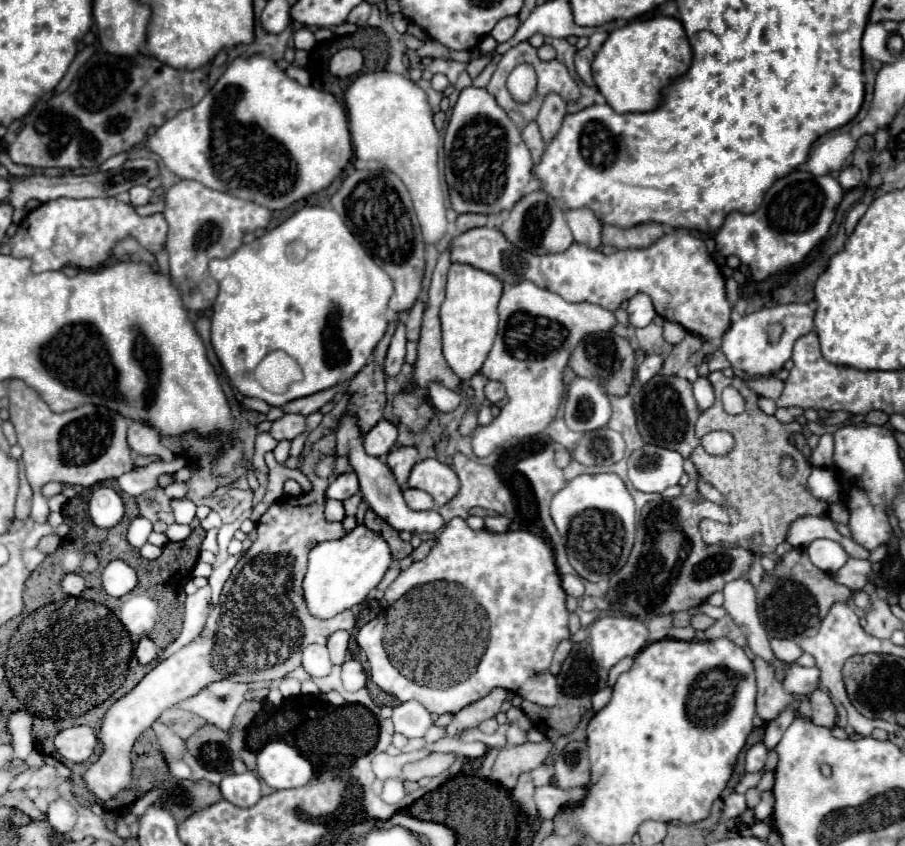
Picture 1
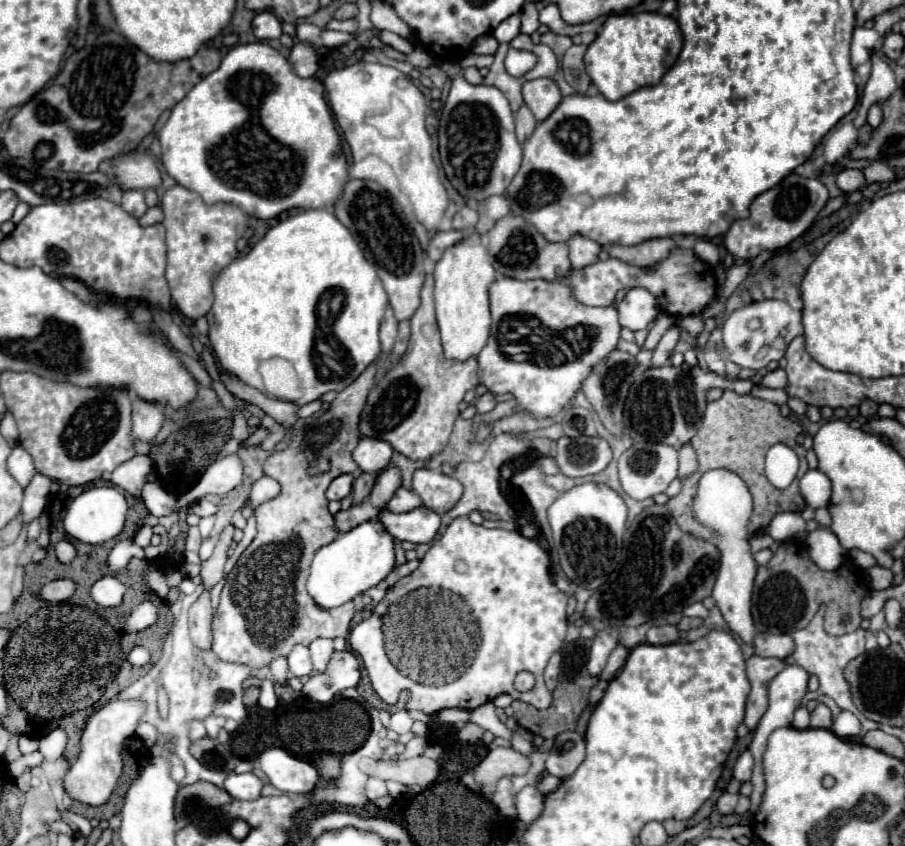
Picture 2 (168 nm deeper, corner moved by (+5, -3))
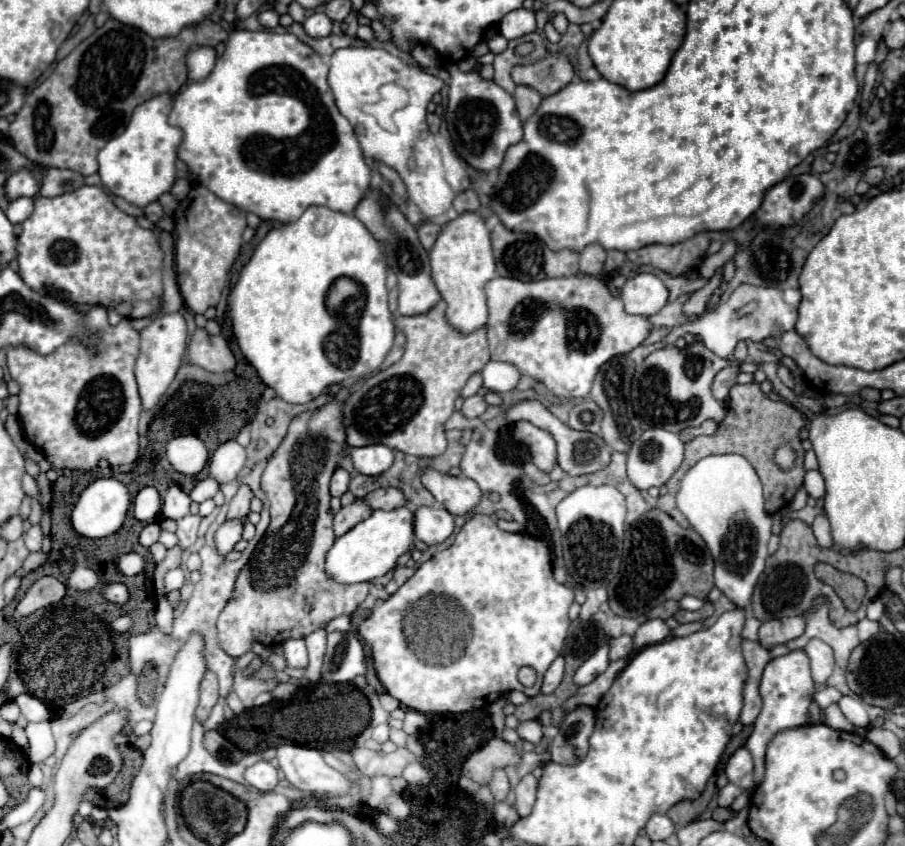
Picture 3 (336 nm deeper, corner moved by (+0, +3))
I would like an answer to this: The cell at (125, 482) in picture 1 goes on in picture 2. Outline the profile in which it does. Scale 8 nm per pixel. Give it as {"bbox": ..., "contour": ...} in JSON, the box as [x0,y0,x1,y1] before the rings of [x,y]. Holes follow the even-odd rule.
{"bbox":[142,483,176,517],"contour":[[[146,483],[142,489],[142,499],[154,517],[172,515],[176,511],[176,497],[166,493],[158,483]]]}

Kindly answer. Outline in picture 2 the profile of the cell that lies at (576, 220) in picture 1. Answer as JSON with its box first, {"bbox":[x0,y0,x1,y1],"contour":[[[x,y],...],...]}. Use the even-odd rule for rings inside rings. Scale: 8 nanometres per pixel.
{"bbox":[568,237,602,271],"contour":[[[572,237],[568,241],[568,247],[570,247],[570,263],[574,271],[596,263],[598,253],[602,251],[602,247],[596,241],[590,241],[586,237]]]}

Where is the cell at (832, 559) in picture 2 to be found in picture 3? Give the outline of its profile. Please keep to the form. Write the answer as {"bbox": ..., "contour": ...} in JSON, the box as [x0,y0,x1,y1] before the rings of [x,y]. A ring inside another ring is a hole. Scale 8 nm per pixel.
{"bbox":[811,513,833,549],"contour":[[[819,513],[811,525],[813,533],[815,533],[815,539],[821,547],[825,549],[833,549],[833,535],[831,535],[831,525],[827,521],[827,517],[823,513]]]}

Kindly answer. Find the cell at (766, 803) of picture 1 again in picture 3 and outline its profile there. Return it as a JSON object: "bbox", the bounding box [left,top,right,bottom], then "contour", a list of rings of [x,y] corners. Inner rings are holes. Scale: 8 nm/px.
{"bbox":[745,651,815,785],"contour":[[[791,651],[783,657],[775,657],[773,661],[767,663],[761,679],[761,699],[763,699],[763,709],[753,725],[753,733],[747,739],[745,747],[751,751],[755,759],[755,785],[763,781],[765,775],[765,749],[771,737],[783,729],[791,727],[801,727],[805,725],[805,715],[809,711],[809,703],[815,693],[815,683],[811,679],[811,669],[809,669],[809,657],[805,651]]]}

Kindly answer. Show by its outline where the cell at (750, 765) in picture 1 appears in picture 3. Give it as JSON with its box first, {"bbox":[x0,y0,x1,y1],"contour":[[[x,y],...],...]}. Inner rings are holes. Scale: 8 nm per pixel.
{"bbox":[725,747,755,789],"contour":[[[741,747],[737,749],[727,767],[725,767],[725,775],[729,777],[729,781],[741,789],[751,789],[755,783],[753,783],[753,759],[751,759],[751,753]]]}

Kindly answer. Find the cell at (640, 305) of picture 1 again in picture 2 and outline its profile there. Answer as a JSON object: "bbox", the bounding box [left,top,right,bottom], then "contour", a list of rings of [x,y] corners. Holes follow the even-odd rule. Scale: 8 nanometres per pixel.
{"bbox":[616,287,660,331],"contour":[[[632,287],[616,309],[620,315],[620,325],[632,331],[646,329],[660,313],[656,297],[644,287]]]}

